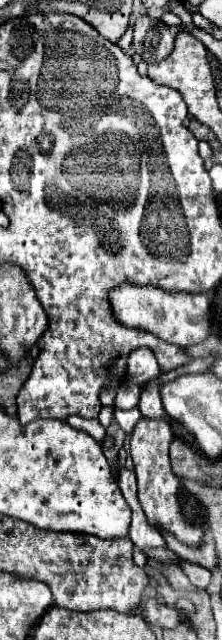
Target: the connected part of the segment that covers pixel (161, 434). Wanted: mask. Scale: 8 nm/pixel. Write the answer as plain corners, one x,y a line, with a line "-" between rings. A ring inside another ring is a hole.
140,418
132,436
130,436
130,456
134,460
134,472
138,478
138,500
146,512
146,518
150,520
150,524
160,524
166,530
174,532
178,540
182,540
188,546
200,546
202,544
202,530
192,528
180,512
180,502
176,498
176,492
180,488
178,478
174,476
172,468
170,468
170,458
168,458
168,448
170,442
174,440
172,430
168,420
160,418
160,420
148,420
148,418

